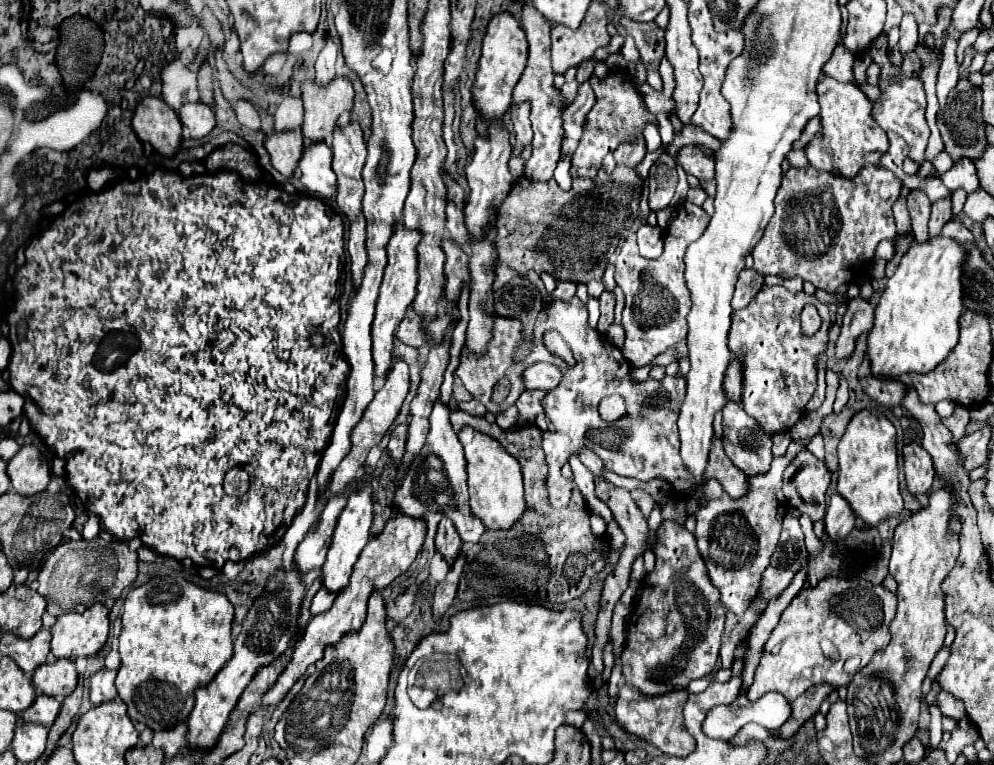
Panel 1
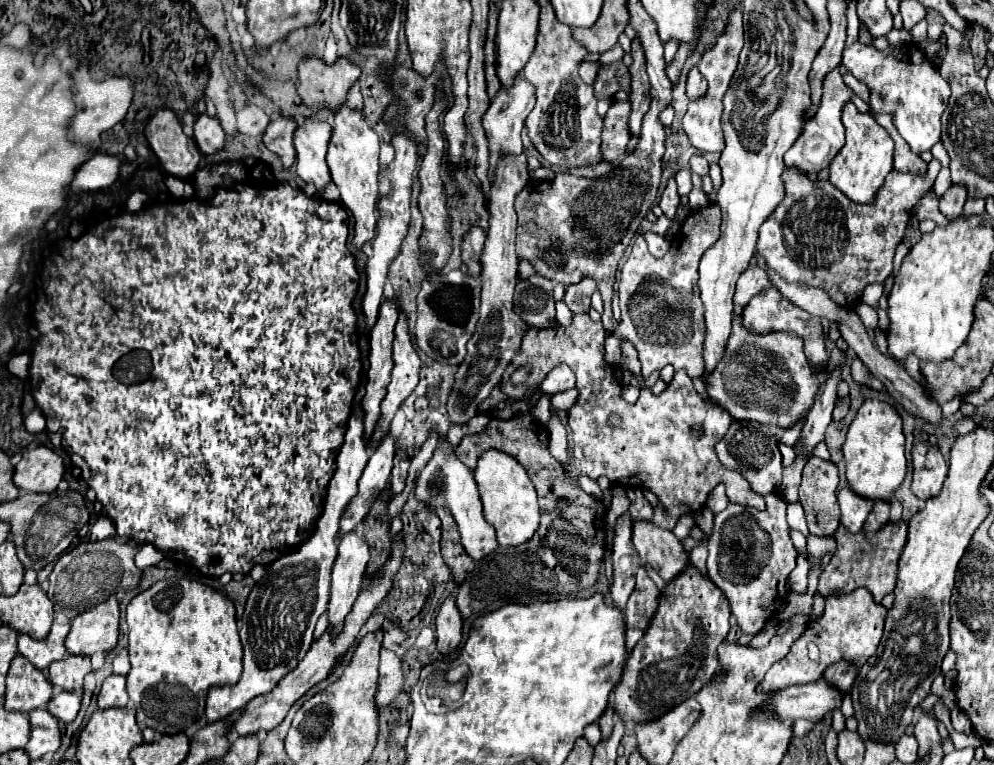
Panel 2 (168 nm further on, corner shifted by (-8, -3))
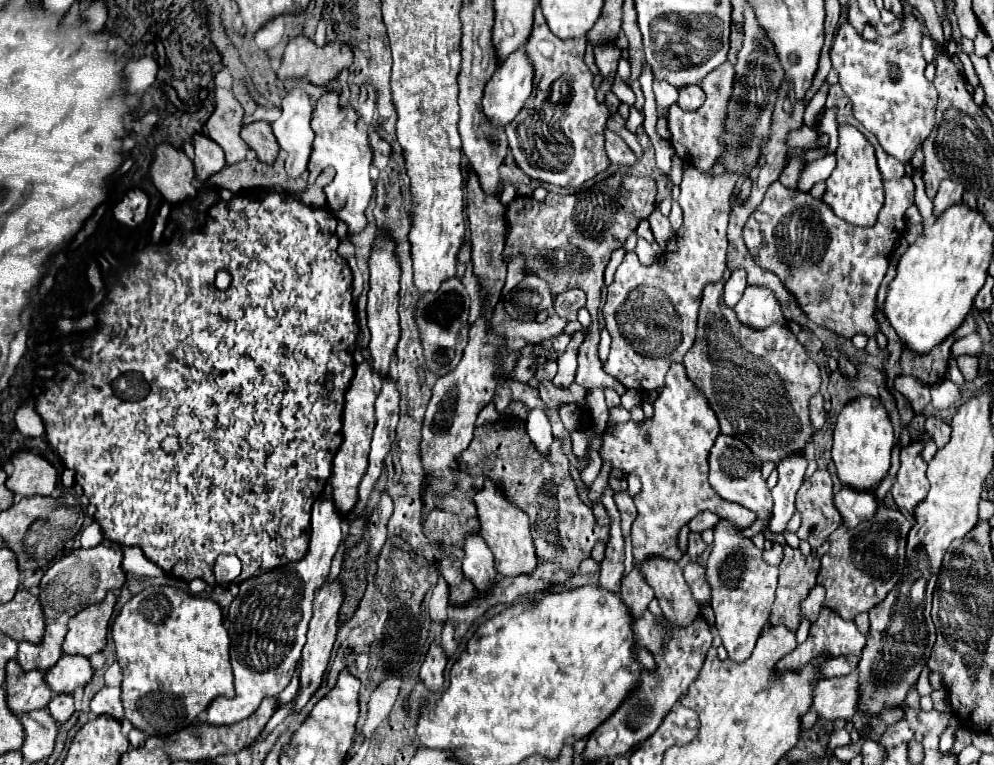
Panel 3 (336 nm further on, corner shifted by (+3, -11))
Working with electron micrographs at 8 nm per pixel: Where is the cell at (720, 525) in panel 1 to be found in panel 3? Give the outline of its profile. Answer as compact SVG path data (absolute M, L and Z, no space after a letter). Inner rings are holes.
M719 519L713 527L715 541L705 565L705 579L711 587L711 607L715 611L715 627L723 639L723 647L733 661L745 661L765 623L771 617L771 607L777 591L779 567L763 559L763 549L757 549L751 537L745 537L729 519Z

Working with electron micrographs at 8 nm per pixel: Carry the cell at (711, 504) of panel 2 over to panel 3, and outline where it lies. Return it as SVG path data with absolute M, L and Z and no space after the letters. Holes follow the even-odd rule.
M701 511L697 517L693 517L693 519L689 521L689 529L701 533L701 531L705 531L705 529L711 529L717 521L719 521L719 517L717 517L715 513L711 513L711 511Z

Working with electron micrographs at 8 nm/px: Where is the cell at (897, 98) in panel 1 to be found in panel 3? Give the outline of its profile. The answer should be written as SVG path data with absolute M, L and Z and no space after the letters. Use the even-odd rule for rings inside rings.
M905 13L905 27L899 35L893 37L879 37L877 41L865 41L849 23L843 23L835 35L833 49L831 49L831 61L833 69L839 75L839 85L847 93L847 97L853 103L853 115L855 119L877 135L883 149L903 161L909 163L929 137L933 125L935 125L935 105L937 105L937 89L931 81L925 79L925 59L921 53L921 23L913 13Z

